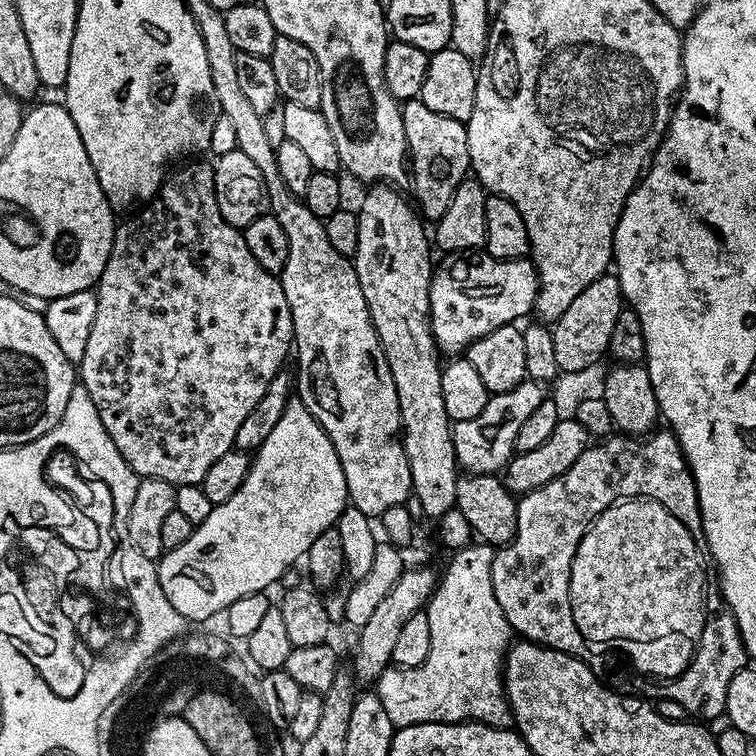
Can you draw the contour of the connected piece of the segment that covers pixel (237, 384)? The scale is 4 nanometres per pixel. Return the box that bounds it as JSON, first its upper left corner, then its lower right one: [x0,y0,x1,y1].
[78,162,294,486]

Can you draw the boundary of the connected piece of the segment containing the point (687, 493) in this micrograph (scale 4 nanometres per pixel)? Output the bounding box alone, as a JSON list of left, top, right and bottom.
[492,430,704,657]

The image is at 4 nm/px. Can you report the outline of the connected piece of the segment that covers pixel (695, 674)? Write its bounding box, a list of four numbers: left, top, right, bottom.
[656,584,747,718]

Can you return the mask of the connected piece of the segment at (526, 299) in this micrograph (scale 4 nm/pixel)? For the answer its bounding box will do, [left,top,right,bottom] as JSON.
[430,250,540,357]

